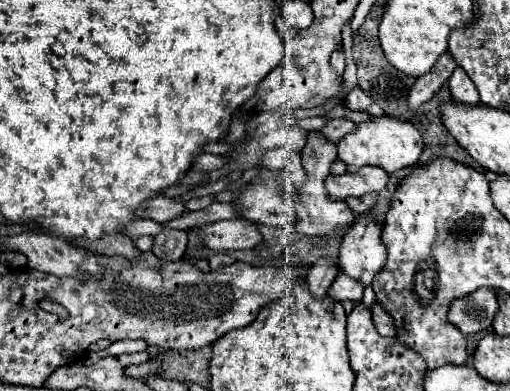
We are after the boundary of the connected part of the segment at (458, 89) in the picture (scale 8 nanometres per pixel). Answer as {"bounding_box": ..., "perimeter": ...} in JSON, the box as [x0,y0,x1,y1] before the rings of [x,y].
{"bounding_box":[448,67,480,105],"perimeter":[[[462,67],[454,69],[452,77],[448,79],[448,85],[450,85],[450,93],[454,101],[468,103],[468,105],[480,105],[478,91]]]}

